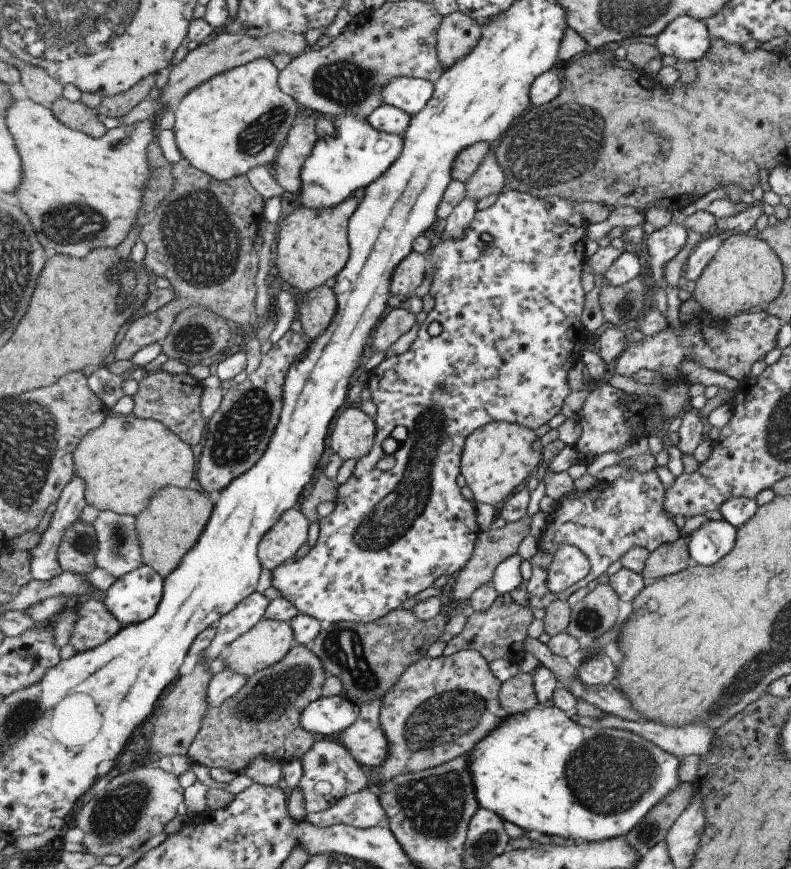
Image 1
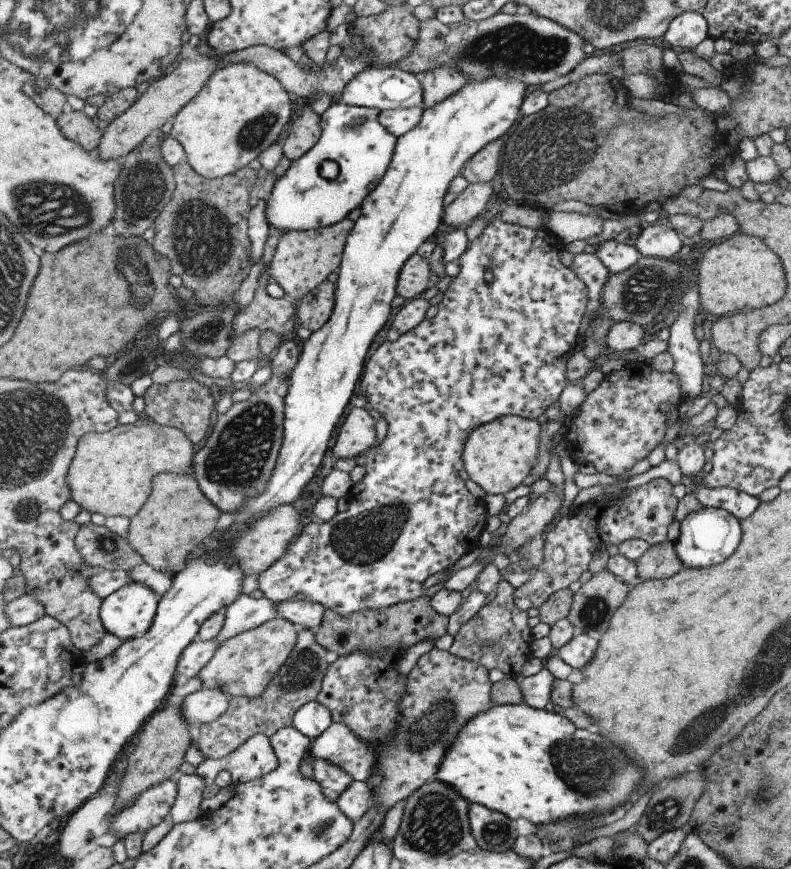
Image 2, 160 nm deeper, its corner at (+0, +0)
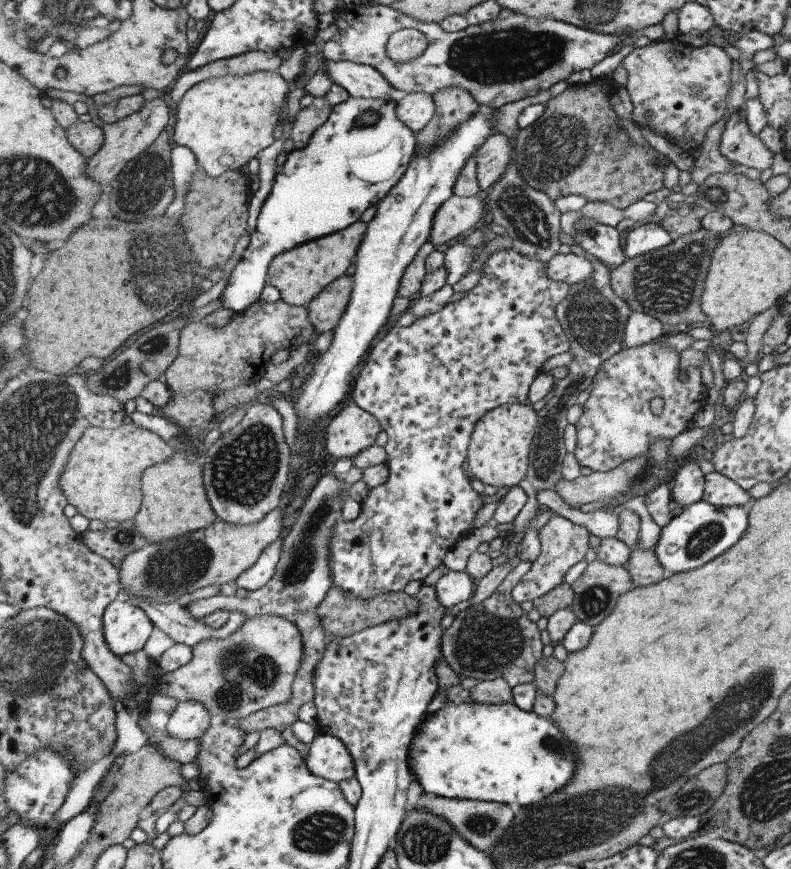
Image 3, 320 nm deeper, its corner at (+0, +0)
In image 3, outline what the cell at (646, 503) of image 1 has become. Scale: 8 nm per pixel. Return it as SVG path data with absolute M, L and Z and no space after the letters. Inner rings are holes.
M555 513L543 526L538 534L540 539L540 554L532 562L531 570L522 578L522 581L514 588L514 599L521 605L525 601L537 601L544 594L550 593L565 580L567 572L585 560L589 550L590 530L587 527L574 523L571 519Z

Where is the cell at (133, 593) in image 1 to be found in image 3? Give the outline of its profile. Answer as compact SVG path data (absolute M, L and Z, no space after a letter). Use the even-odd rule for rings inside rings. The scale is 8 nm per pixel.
M124 597L112 602L104 614L107 644L116 655L127 656L145 648L154 622L141 606Z

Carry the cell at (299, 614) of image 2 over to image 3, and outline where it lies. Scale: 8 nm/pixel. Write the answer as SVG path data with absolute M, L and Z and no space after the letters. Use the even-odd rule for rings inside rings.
M333 472L325 473L314 486L305 504L300 508L299 516L284 539L283 552L269 584L256 591L248 591L246 597L224 596L220 592L212 597L197 599L186 605L193 618L204 620L217 611L239 611L247 617L279 615L295 619L299 611L315 610L334 584L332 571L332 538L336 524L342 519L345 499L349 494L349 484L344 476L337 477Z

